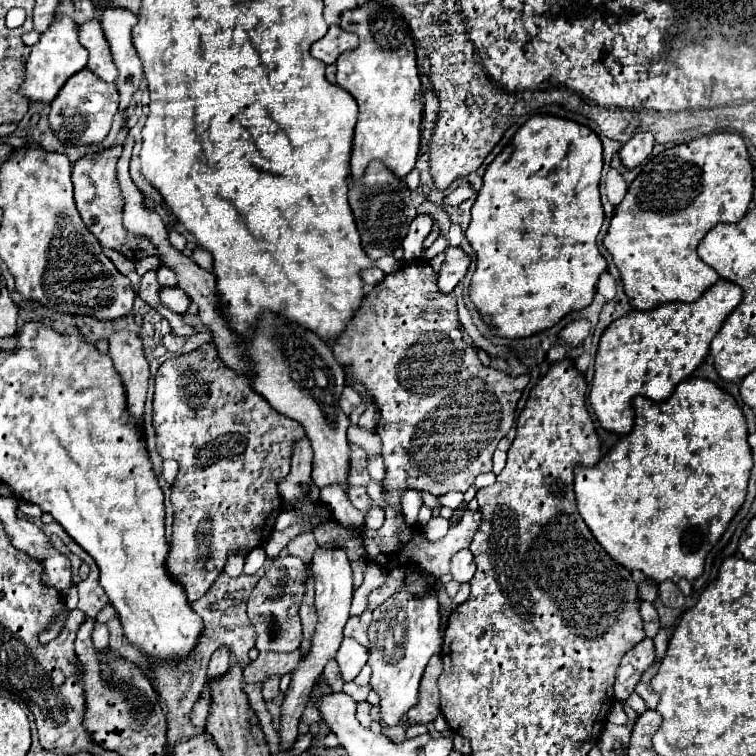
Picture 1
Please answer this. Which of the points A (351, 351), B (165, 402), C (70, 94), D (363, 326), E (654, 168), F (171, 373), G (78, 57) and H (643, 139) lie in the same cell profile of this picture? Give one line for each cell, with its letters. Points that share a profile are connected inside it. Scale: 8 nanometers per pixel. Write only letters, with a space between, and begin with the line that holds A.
A D
B F
C
E
G
H

